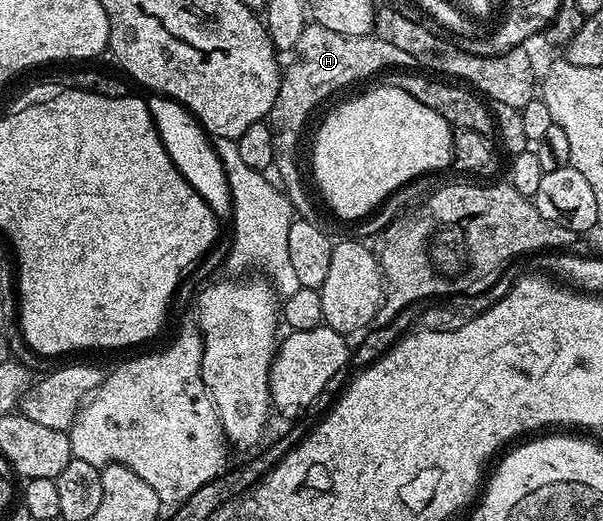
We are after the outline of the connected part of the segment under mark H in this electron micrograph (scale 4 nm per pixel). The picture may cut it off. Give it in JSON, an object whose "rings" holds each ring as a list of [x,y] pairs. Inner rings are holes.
{"rings":[[[315,21],[303,26],[300,37],[290,49],[289,56],[291,58],[288,64],[286,61],[280,73],[277,99],[267,119],[270,128],[275,128],[270,130],[274,158],[272,167],[279,176],[278,183],[289,198],[296,217],[316,224],[319,216],[303,184],[297,156],[299,140],[309,114],[333,92],[351,85],[352,82],[391,67],[393,70],[413,68],[417,66],[417,62],[405,50],[398,49],[393,43],[385,42],[374,34],[370,36],[340,34],[337,30],[326,29]]]}

